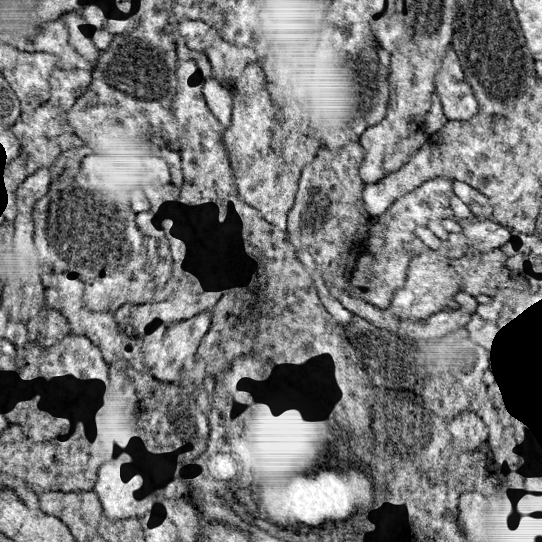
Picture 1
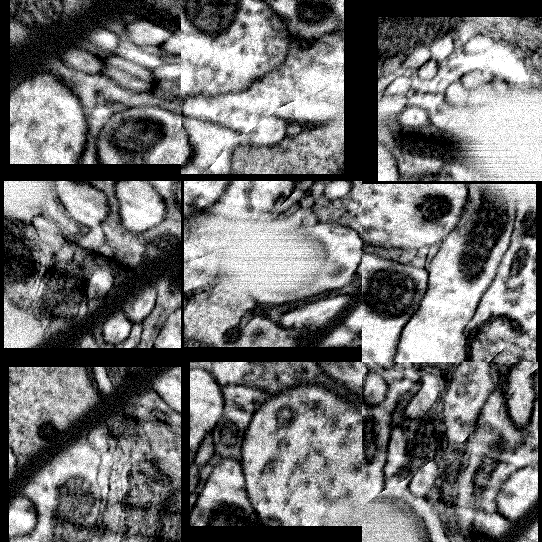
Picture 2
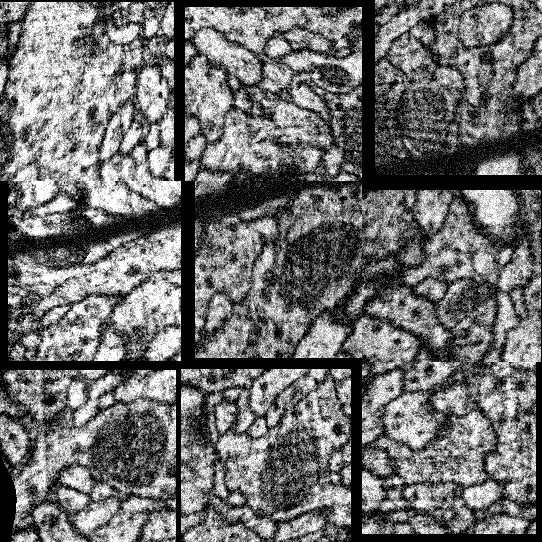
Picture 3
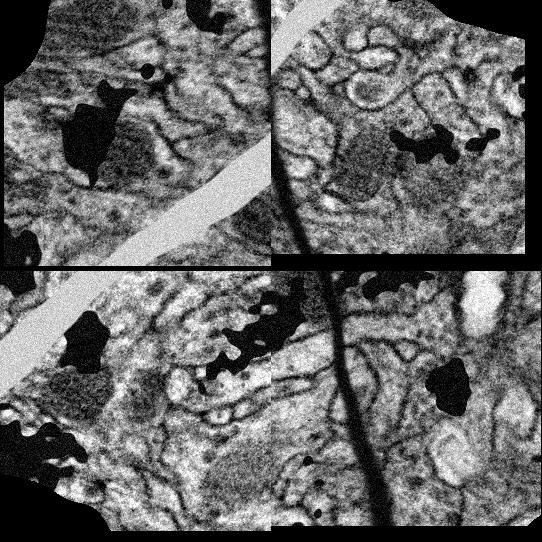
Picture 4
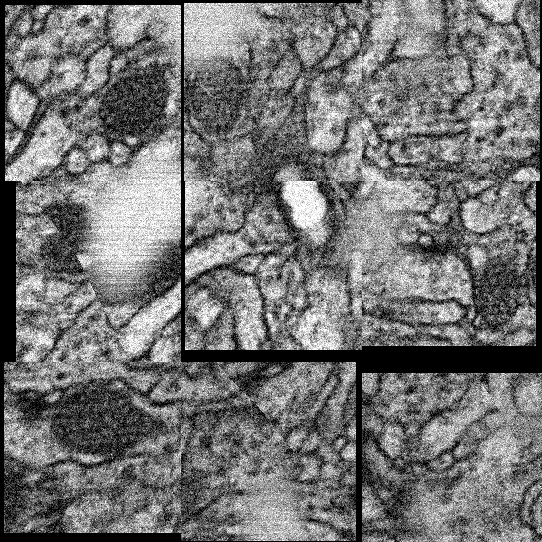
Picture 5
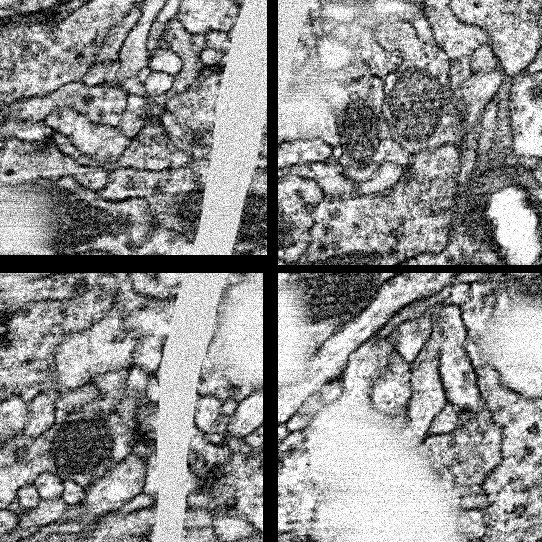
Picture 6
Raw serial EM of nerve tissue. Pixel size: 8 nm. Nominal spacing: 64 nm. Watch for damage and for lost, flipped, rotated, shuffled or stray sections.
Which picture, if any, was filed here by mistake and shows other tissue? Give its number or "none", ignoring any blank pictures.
2

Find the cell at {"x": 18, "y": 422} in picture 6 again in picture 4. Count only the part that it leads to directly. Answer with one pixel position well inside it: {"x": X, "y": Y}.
{"x": 0, "y": 323}

